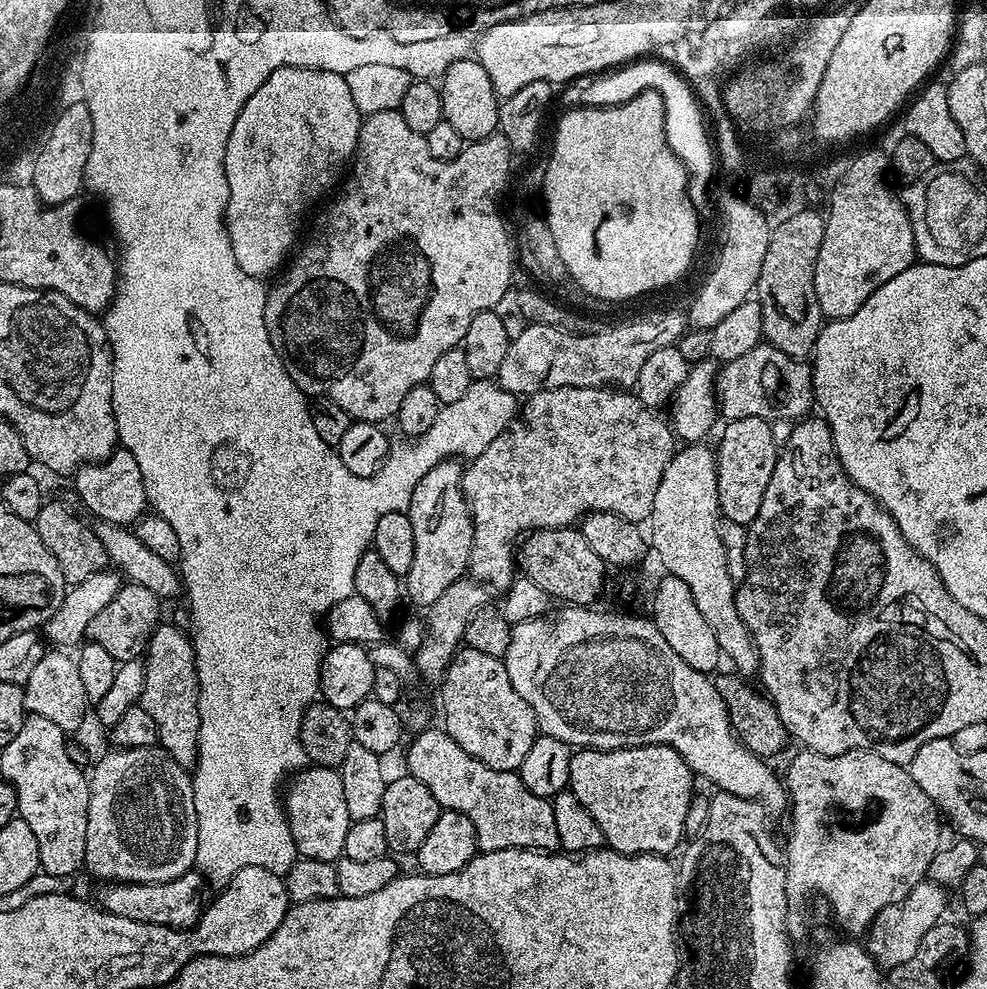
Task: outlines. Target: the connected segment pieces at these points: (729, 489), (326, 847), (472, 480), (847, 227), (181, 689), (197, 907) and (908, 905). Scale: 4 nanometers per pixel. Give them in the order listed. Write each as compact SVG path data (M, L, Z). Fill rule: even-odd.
M738 418L727 421L723 425L724 433L720 436L720 445L715 445L716 469L718 470L718 502L720 514L724 520L750 525L758 518L758 509L762 506L762 498L766 494L766 486L770 486L770 474L774 474L778 455L778 440L772 433L773 425L762 418Z
M308 766L291 777L292 785L283 793L282 803L288 814L288 825L296 839L296 851L309 860L337 861L343 857L346 830L353 820L346 810L342 778L335 768Z
M566 386L554 390L542 390L527 397L523 401L522 411L516 419L509 424L506 430L502 430L502 434L498 434L498 438L494 438L494 442L490 442L490 446L486 446L486 450L482 450L482 454L478 454L464 468L462 490L468 503L468 509L472 512L472 529L474 530L474 542L472 543L472 553L468 563L471 579L480 581L481 584L492 590L495 590L495 588L507 590L511 587L518 572L518 560L514 555L514 549L521 537L527 533L535 532L538 528L571 528L590 512L609 512L610 514L618 514L627 520L647 521L654 510L654 493L658 491L658 482L662 482L662 474L668 463L672 461L677 448L678 441L669 421L665 417L663 420L660 414L657 414L651 408L647 408L639 396L631 391L617 390L612 386L602 388Z
M872 148L869 152L858 153L848 165L843 165L839 173L840 181L832 192L832 202L826 211L822 250L818 250L818 266L814 266L814 294L818 294L821 317L829 321L852 316L879 288L886 286L886 282L898 278L902 270L917 263L914 230L910 226L908 211L904 209L901 193L897 189L895 192L884 181L884 175L888 176L889 172L889 153Z
M167 622L161 623L152 631L142 659L146 682L142 686L139 707L154 718L159 747L170 754L174 762L191 769L200 755L200 683L189 633Z
M193 870L170 882L150 884L121 884L112 882L98 899L100 908L112 915L133 919L135 922L154 923L178 929L194 929L200 923L201 912L206 907L204 888L206 881L199 871Z
M925 878L920 881L906 898L896 904L883 908L874 919L866 933L866 951L872 961L882 970L899 970L902 962L910 962L914 954L918 954L918 946L922 946L922 938L929 932L930 926L941 923L945 919L944 907L948 900L944 897L945 889L932 880Z

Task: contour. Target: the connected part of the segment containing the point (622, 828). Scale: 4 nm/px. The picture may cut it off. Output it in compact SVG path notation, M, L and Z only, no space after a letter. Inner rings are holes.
M651 744L614 750L582 748L573 751L568 788L576 795L578 802L590 810L594 822L602 826L604 843L611 851L627 856L668 856L676 847L679 849L680 840L685 839L687 811L694 797L692 780L692 768L682 758L682 754L670 746Z

